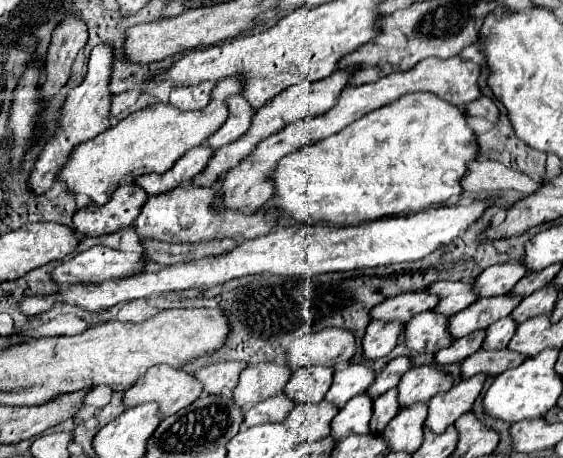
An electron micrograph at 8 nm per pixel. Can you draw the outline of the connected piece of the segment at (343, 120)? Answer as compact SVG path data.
M452 56L452 58L426 58L426 60L418 62L412 70L394 72L394 74L388 74L388 76L376 80L376 82L368 82L368 84L360 84L360 86L348 84L342 90L338 104L332 110L328 110L326 114L314 116L314 118L304 118L304 120L288 124L282 132L262 140L262 144L258 144L258 148L246 160L242 160L242 164L228 170L224 182L222 182L222 188L220 188L224 192L222 204L232 206L232 208L240 208L242 212L250 214L274 196L272 172L276 170L280 158L284 158L286 154L296 152L296 150L304 148L306 144L328 138L330 134L340 132L342 128L346 128L354 120L362 118L364 114L378 110L378 108L382 108L382 106L386 106L386 104L390 104L390 102L394 102L400 96L410 94L410 92L434 92L456 106L464 106L464 104L482 96L478 78L480 78L480 64L464 60L462 56Z

